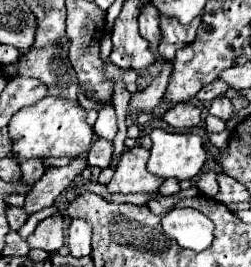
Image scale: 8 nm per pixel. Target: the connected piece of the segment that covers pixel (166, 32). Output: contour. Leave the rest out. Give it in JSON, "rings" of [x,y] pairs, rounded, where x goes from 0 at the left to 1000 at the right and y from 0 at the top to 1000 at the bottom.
{"rings":[[[641,60],[641,157],[625,172],[633,210],[665,232],[697,225],[697,195],[745,172],[745,97],[721,97],[705,75]]]}

